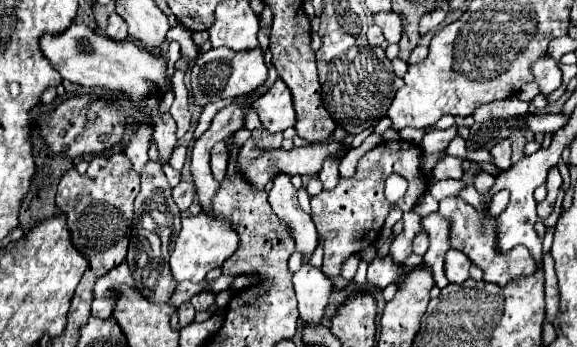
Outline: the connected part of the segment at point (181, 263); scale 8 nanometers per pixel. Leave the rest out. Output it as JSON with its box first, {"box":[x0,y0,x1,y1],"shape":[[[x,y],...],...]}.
{"box":[170,212,238,282],"shape":[[[200,212],[196,216],[188,216],[182,220],[182,230],[176,236],[174,250],[170,256],[170,268],[176,282],[202,282],[206,274],[214,268],[222,268],[222,264],[238,250],[238,232],[230,220],[218,220],[214,214]]]}

